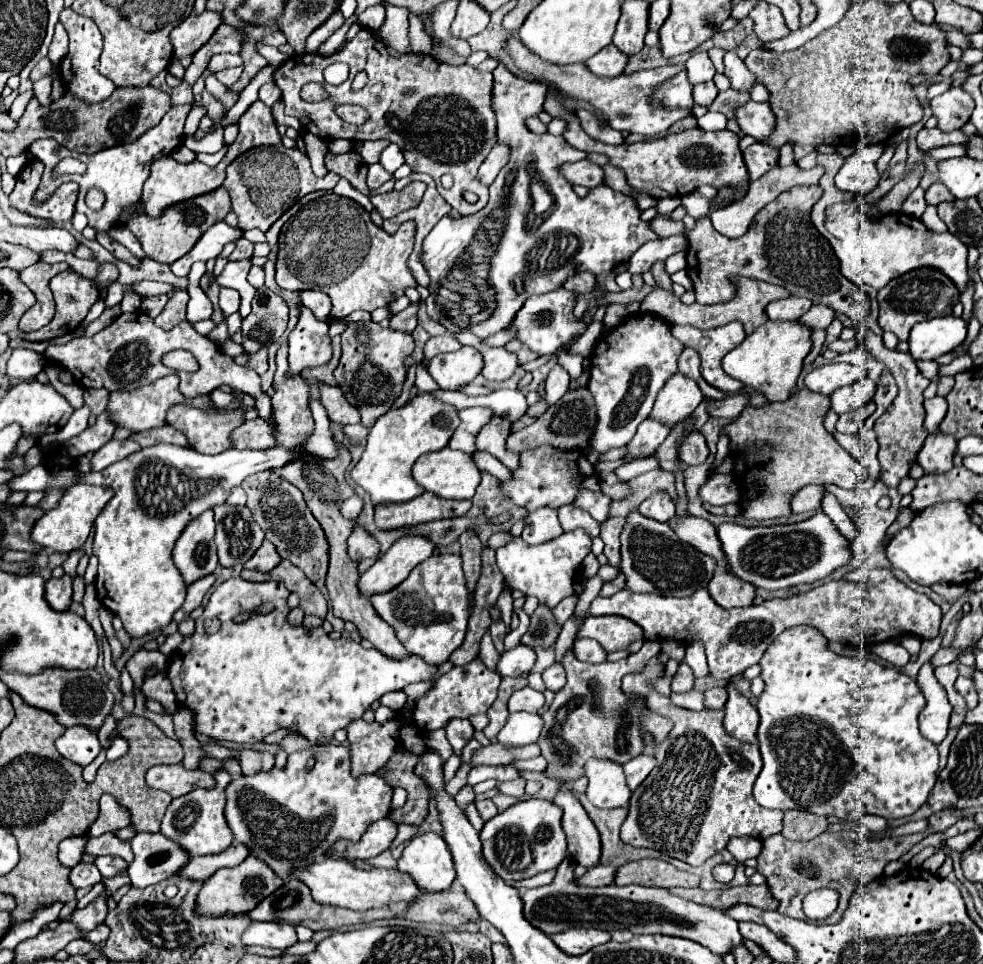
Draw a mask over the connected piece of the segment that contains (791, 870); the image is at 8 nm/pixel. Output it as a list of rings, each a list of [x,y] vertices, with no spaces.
[[[941,810],[929,816],[929,824],[933,830],[909,834],[900,838],[871,838],[863,839],[855,830],[841,830],[841,832],[823,832],[821,836],[809,840],[809,842],[791,842],[783,838],[781,834],[775,834],[767,840],[763,840],[763,850],[757,858],[757,870],[767,878],[767,886],[771,894],[779,900],[779,912],[785,916],[797,918],[797,920],[809,920],[803,914],[801,902],[807,892],[815,888],[835,888],[841,898],[837,912],[833,912],[829,918],[823,920],[823,924],[835,924],[841,920],[845,908],[849,906],[849,898],[853,896],[855,888],[873,882],[877,876],[883,874],[883,868],[894,860],[898,860],[924,837],[945,830],[959,822],[963,814],[959,810]]]

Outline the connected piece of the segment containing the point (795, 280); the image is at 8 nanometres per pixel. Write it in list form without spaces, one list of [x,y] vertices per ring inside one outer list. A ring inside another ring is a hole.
[[[797,186],[783,192],[755,216],[747,234],[741,238],[727,238],[715,232],[709,216],[697,220],[693,230],[687,230],[681,220],[675,222],[667,216],[655,216],[651,220],[651,228],[661,238],[671,234],[687,236],[687,274],[693,282],[699,304],[721,304],[735,298],[737,284],[733,278],[745,276],[783,286],[791,296],[805,296],[813,304],[827,304],[835,312],[847,314],[855,322],[855,328],[859,328],[871,308],[869,296],[845,276],[841,276],[839,260],[833,254],[829,242],[811,224],[809,212],[819,196],[821,186]]]

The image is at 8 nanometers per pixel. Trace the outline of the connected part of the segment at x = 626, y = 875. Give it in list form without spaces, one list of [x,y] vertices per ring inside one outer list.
[[[645,858],[617,868],[615,884],[641,884],[641,886],[659,886],[659,888],[695,888],[699,886],[699,878],[689,872],[677,870],[673,864],[659,858]]]

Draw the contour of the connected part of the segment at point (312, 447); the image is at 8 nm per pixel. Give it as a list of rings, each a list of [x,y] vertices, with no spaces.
[[[311,399],[309,406],[313,418],[315,418],[315,432],[313,436],[303,444],[303,452],[319,456],[319,458],[335,458],[337,456],[337,448],[335,442],[331,438],[329,432],[329,420],[327,420],[327,412],[318,399]]]

